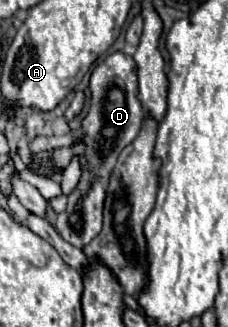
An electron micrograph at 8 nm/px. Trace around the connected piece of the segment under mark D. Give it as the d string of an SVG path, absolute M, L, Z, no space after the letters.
M122 51L112 53L106 61L102 61L92 77L90 77L90 89L92 89L92 101L88 117L82 121L84 131L84 143L86 143L86 159L88 169L82 173L82 179L68 195L68 207L64 213L56 219L56 231L62 235L64 241L68 241L74 247L88 245L102 229L102 205L104 205L104 191L108 185L108 175L112 173L112 167L116 165L116 157L120 151L136 139L142 127L142 105L136 97L136 73L134 73L134 59L126 57Z

